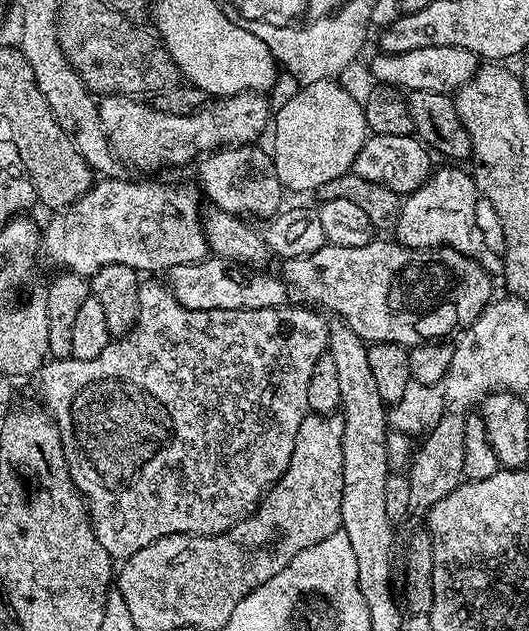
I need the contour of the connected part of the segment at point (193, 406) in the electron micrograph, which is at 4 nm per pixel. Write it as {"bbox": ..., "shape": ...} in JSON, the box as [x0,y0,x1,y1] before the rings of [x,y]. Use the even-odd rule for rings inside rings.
{"bbox":[37,280,330,559],"shape":[[[142,280],[140,312],[136,316],[134,327],[127,334],[111,341],[110,345],[104,348],[104,352],[96,356],[96,360],[80,360],[71,356],[47,361],[37,379],[38,386],[42,389],[41,401],[62,433],[62,447],[68,460],[70,475],[76,488],[86,499],[96,536],[110,553],[111,559],[128,559],[140,552],[140,548],[169,534],[223,534],[258,509],[258,503],[266,491],[276,485],[280,476],[284,476],[292,460],[296,432],[300,432],[300,424],[310,410],[308,384],[312,380],[316,364],[327,353],[330,344],[327,319],[322,319],[317,312],[319,313],[317,309],[307,308],[302,304],[287,304],[259,310],[189,310],[179,304],[165,281]]]}

